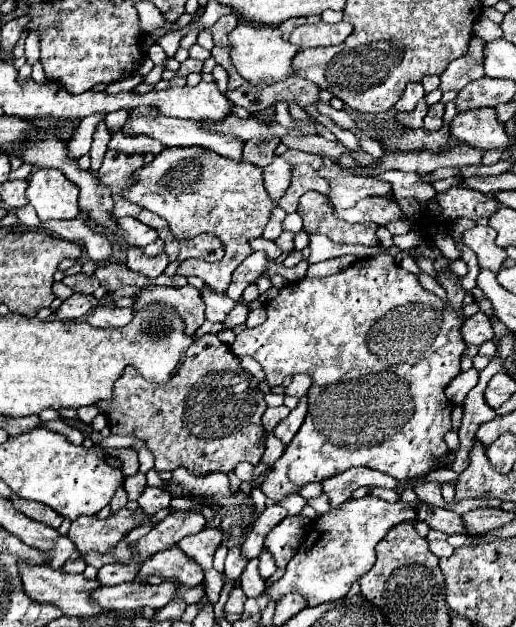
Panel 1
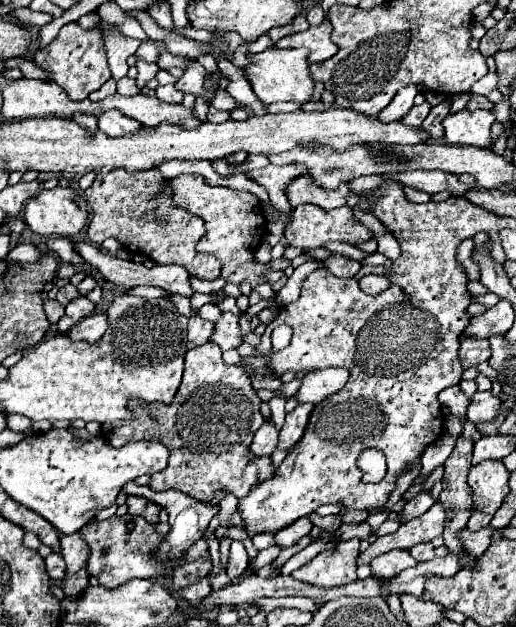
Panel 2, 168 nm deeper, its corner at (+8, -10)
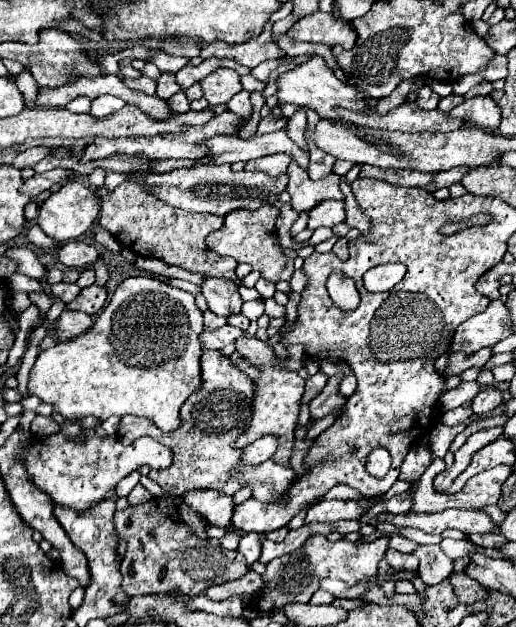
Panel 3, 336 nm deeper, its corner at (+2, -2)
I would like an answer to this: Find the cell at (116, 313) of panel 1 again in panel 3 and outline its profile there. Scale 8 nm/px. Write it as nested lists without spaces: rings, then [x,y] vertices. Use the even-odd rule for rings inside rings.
[[[64,311],[60,319],[54,323],[54,335],[56,339],[72,339],[82,333],[86,333],[92,327],[92,317],[86,313],[74,313],[74,311]]]

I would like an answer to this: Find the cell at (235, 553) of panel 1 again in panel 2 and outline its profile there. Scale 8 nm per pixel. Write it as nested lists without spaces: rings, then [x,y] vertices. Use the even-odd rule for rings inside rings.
[[[232,541],[230,547],[230,565],[228,565],[228,577],[236,579],[240,577],[248,567],[248,553],[240,541]]]

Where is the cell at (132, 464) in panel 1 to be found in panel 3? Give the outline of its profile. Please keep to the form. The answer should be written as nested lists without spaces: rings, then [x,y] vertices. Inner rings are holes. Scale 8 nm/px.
[[[212,489],[186,491],[182,495],[182,503],[186,503],[194,513],[198,513],[206,523],[216,527],[228,527],[234,511],[232,497],[222,495]]]

